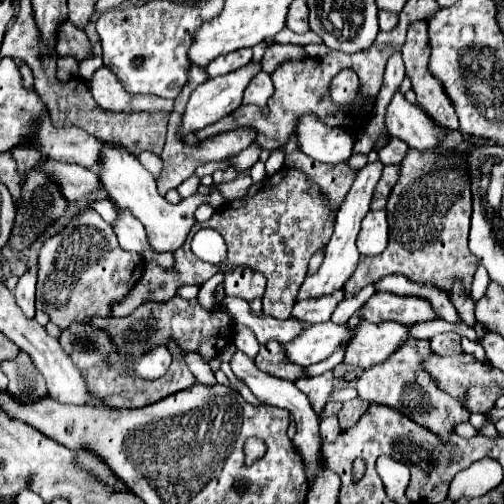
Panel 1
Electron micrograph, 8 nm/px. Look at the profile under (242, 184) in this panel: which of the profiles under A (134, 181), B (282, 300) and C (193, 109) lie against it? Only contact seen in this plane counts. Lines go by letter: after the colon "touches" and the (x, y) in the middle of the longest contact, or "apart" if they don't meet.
A: touches (220, 193)
B: touches (236, 199)
C: apart

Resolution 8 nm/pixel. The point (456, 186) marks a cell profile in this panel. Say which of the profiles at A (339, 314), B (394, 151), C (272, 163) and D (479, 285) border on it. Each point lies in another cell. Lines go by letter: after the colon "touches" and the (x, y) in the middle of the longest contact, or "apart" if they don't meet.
A: touches (360, 291)
B: touches (404, 156)
C: apart
D: touches (472, 278)

